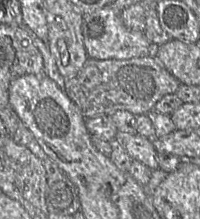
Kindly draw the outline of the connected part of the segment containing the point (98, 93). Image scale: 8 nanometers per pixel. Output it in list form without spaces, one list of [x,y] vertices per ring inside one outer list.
[[[153,55],[128,60],[88,58],[74,76],[65,79],[64,91],[85,118],[119,110],[137,116],[153,110],[163,96],[175,94],[180,84]]]

